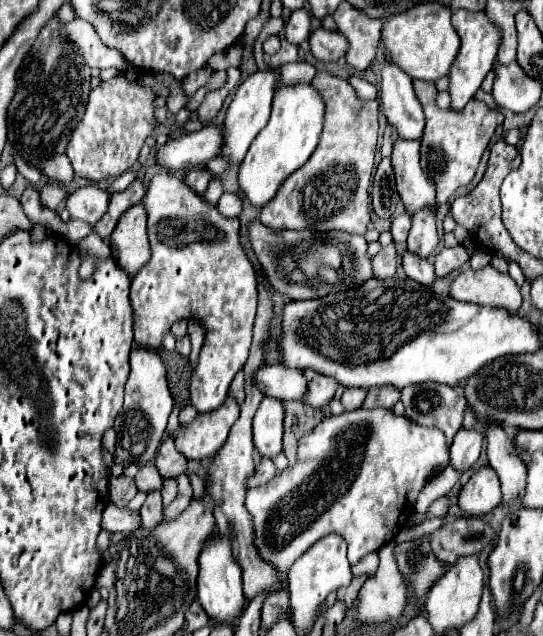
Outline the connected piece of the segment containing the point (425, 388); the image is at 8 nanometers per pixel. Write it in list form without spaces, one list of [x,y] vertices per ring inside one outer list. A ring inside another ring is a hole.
[[[412,384],[402,390],[406,418],[420,424],[440,428],[446,434],[448,446],[462,428],[466,398],[462,386],[448,384]]]

